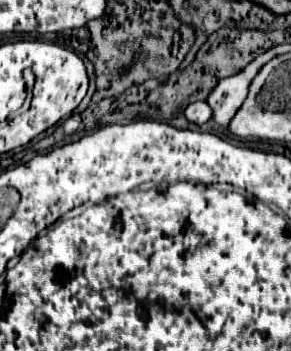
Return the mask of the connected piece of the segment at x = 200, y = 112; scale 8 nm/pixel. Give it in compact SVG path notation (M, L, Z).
M198 101L198 103L192 103L186 107L186 119L196 123L196 125L204 125L212 119L212 109L208 103L204 101Z

